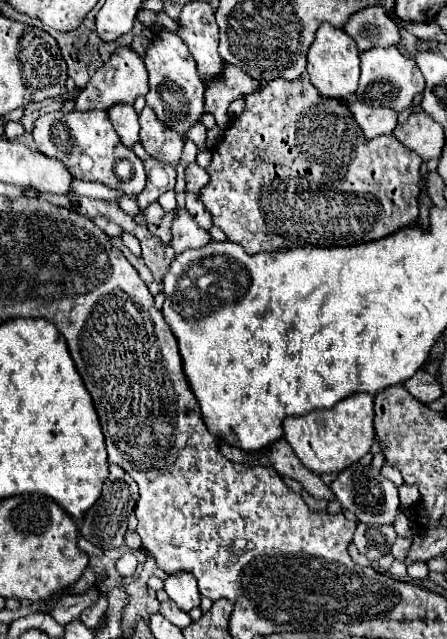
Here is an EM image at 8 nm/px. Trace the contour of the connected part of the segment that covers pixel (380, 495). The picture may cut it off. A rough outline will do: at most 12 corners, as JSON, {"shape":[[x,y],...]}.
{"shape":[[360,462],[330,484],[366,524],[394,524],[398,488]]}

